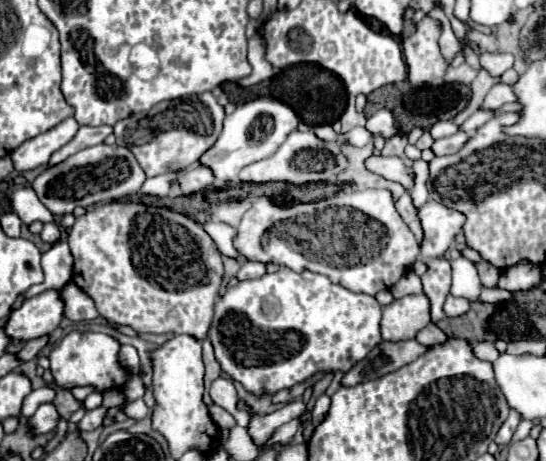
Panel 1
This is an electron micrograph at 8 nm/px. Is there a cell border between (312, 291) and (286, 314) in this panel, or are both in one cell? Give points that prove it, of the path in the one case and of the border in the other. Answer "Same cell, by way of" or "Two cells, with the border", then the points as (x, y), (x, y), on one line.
Same cell, by way of (293, 288)

